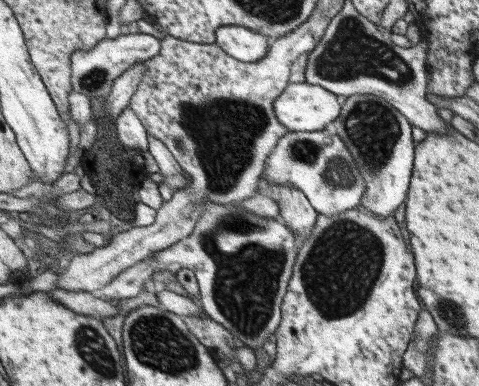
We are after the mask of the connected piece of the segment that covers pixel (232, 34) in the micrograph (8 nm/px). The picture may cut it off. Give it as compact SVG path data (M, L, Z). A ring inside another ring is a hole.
M225 25L216 29L214 43L241 62L255 62L266 55L270 40L248 27Z

